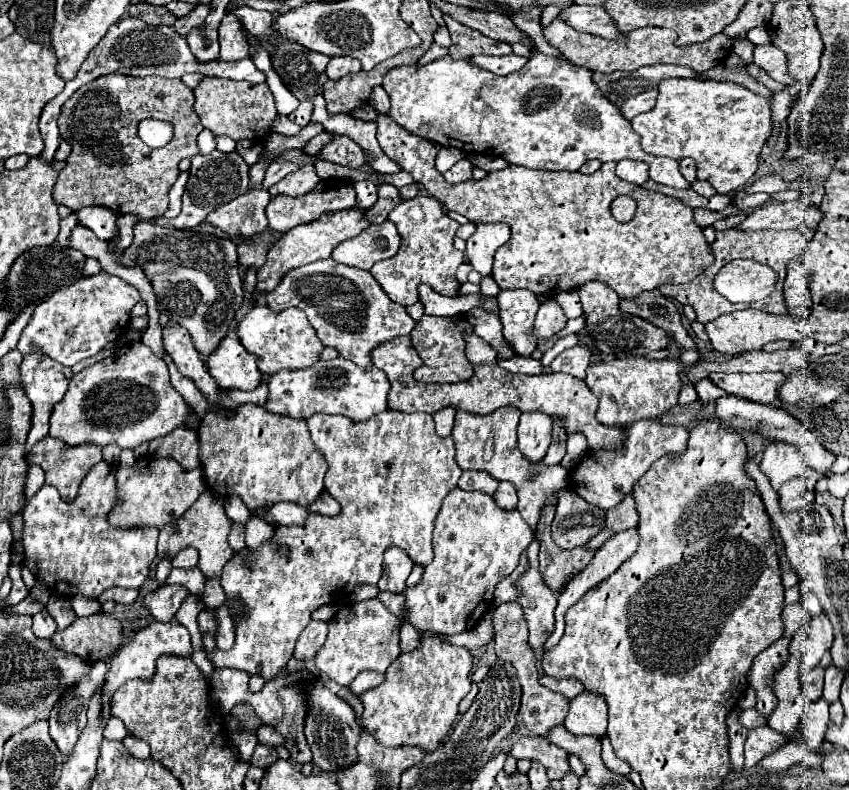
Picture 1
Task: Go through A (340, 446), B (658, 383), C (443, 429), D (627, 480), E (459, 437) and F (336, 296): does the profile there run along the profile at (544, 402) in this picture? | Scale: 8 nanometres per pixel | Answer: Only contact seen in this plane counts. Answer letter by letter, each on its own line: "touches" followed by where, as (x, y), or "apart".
A: touches (410, 412)
B: touches (597, 408)
C: touches (444, 407)
D: touches (614, 449)
E: touches (492, 411)
F: touches (382, 345)

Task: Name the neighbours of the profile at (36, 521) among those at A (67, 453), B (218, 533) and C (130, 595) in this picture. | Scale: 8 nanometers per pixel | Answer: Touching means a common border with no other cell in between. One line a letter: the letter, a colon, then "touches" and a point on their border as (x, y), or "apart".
A: touches (78, 487)
B: touches (157, 552)
C: touches (117, 586)

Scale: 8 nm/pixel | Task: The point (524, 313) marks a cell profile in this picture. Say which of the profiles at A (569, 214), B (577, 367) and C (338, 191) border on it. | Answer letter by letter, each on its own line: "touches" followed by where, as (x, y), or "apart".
A: touches (520, 289)
B: apart
C: apart

